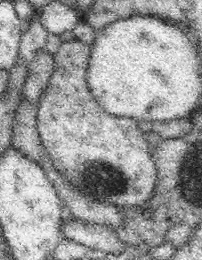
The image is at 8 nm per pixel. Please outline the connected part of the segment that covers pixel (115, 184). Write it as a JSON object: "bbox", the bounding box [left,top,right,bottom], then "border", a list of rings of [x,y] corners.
{"bbox":[37,38,157,208],"border":[[[73,38],[61,42],[54,56],[53,75],[38,101],[37,129],[47,156],[56,171],[61,171],[67,181],[77,187],[83,195],[91,195],[97,201],[110,203],[119,208],[143,206],[151,199],[157,183],[155,160],[140,127],[133,119],[115,117],[105,113],[95,99],[86,82],[86,69],[90,58],[90,45]]]}

